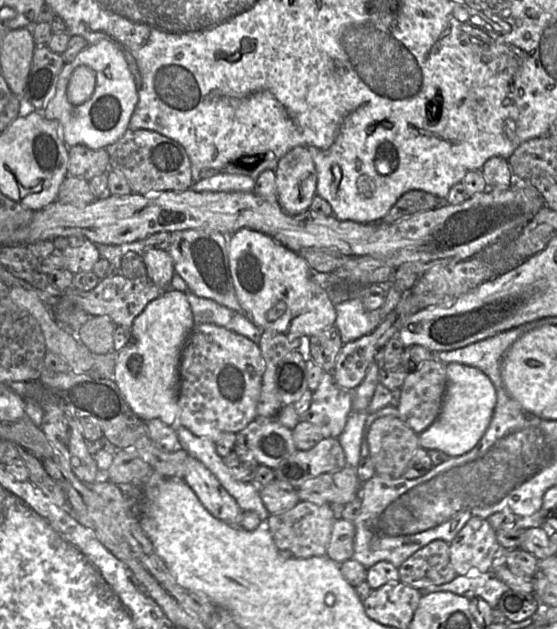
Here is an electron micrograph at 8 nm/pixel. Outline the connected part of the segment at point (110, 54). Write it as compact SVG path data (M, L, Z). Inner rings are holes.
M100 40L90 44L72 61L64 64L43 115L48 120L57 121L59 138L66 146L84 145L89 149L98 150L107 148L125 134L137 103L134 75L126 55L114 42ZM81 65L86 65L95 72L96 85L89 100L80 105L73 105L68 100L67 88L72 72Z

